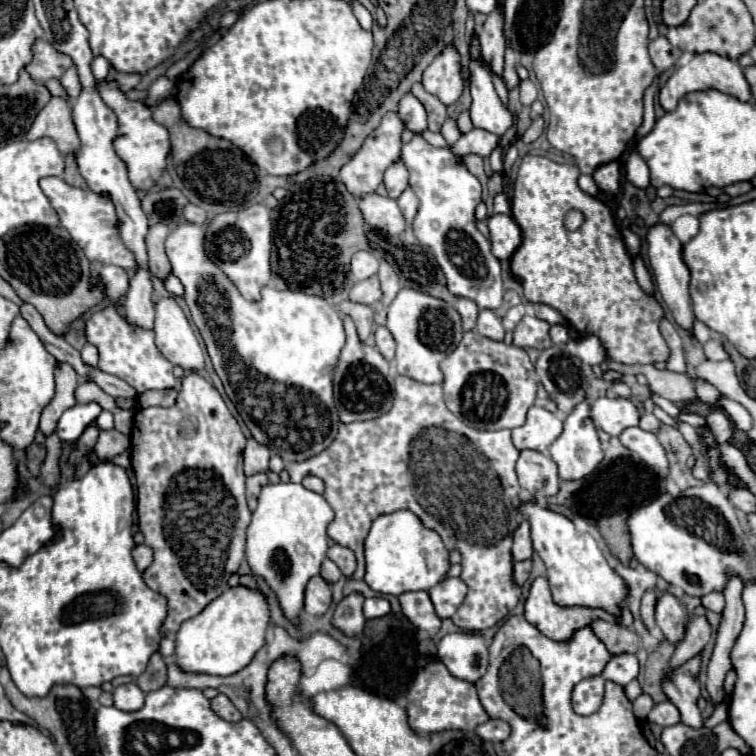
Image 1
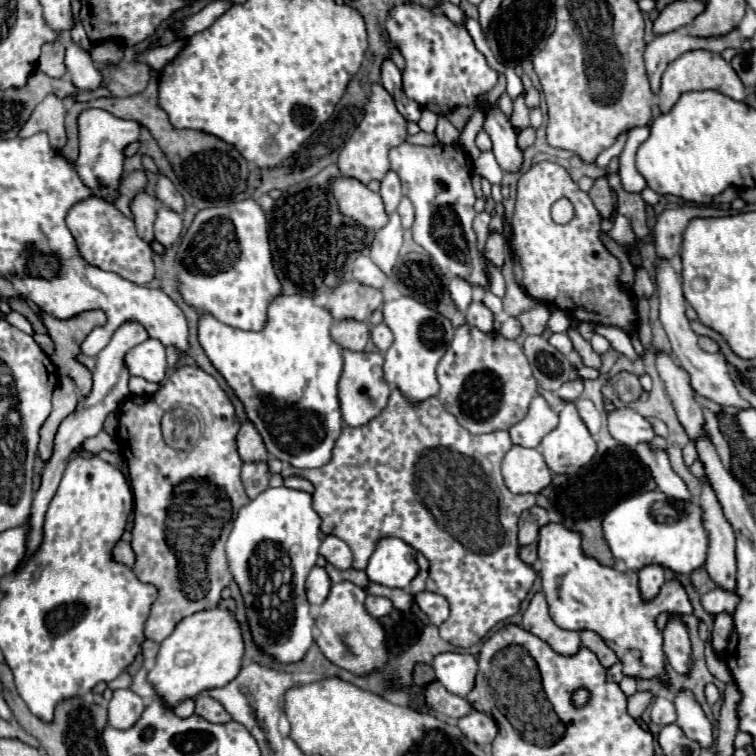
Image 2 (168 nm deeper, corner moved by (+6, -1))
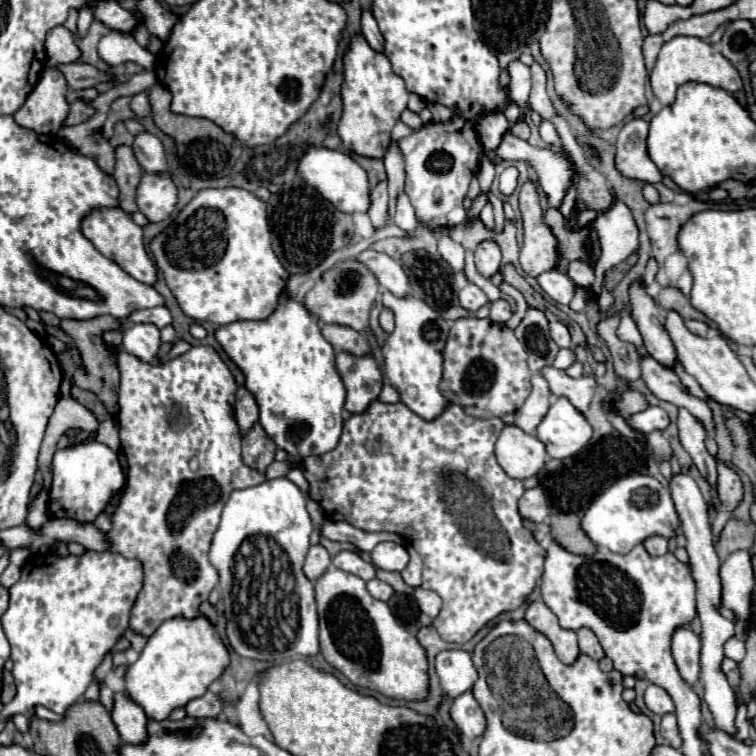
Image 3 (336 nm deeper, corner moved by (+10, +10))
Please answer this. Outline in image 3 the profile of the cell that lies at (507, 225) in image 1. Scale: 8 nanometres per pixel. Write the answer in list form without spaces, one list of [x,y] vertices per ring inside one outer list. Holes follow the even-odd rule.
[[[484,240],[484,242],[478,244],[476,268],[482,276],[490,278],[492,274],[496,274],[500,270],[500,260],[502,260],[502,252],[500,252],[500,246],[494,240]]]

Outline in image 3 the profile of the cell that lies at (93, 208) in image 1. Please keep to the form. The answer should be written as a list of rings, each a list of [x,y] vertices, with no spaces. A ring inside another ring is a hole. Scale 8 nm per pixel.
[[[94,208],[88,216],[82,218],[82,234],[94,244],[98,252],[102,252],[106,258],[112,258],[122,270],[126,270],[130,276],[144,284],[154,284],[156,280],[156,268],[146,252],[144,246],[144,234],[138,224],[134,224],[132,216],[126,214],[122,208]]]

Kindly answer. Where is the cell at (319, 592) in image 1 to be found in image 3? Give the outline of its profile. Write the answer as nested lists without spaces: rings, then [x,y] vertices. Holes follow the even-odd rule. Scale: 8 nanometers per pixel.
[[[320,544],[318,546],[310,546],[306,562],[304,562],[304,574],[306,574],[308,580],[314,582],[328,570],[330,564],[332,564],[332,558],[326,552],[326,548],[322,548]]]

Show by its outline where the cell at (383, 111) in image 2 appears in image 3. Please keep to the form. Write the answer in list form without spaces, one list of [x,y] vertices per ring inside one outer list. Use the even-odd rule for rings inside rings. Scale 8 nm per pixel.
[[[356,36],[348,54],[344,56],[344,82],[342,82],[342,102],[344,102],[344,114],[338,124],[338,136],[342,140],[342,150],[346,154],[358,154],[364,158],[378,158],[382,160],[388,152],[388,146],[392,142],[392,128],[400,120],[400,114],[408,106],[408,90],[404,88],[404,80],[392,72],[392,66],[388,58],[380,52],[374,52],[368,42],[362,36]]]

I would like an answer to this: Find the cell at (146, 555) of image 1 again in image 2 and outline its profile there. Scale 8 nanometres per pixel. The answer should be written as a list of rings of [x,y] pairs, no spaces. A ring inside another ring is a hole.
[[[118,541],[112,549],[112,559],[126,565],[126,567],[132,567],[134,565],[134,551],[130,547],[130,543],[126,541]]]

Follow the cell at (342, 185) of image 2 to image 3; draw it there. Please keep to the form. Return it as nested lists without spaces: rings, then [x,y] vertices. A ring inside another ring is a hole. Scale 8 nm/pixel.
[[[310,148],[302,156],[298,172],[326,200],[330,200],[336,208],[340,208],[340,212],[346,212],[346,214],[368,212],[368,208],[370,208],[370,184],[368,184],[366,172],[348,154],[344,154],[340,150],[328,150],[328,148]]]

